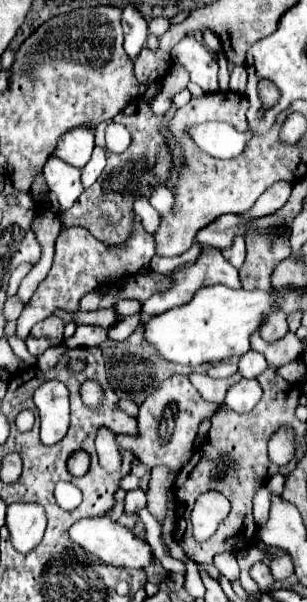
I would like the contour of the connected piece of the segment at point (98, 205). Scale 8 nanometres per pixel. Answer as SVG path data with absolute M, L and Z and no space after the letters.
M135 99L131 101L119 115L113 117L111 123L121 123L131 133L131 145L121 155L107 153L107 167L101 173L101 177L85 189L85 193L75 201L75 205L67 211L59 213L59 219L63 227L87 227L99 241L107 245L119 245L123 243L131 233L131 215L133 215L133 201L139 195L149 197L151 187L155 183L165 183L165 177L171 169L169 149L163 141L163 135L159 133L159 123L163 117L157 117L151 113L151 101L147 99Z

